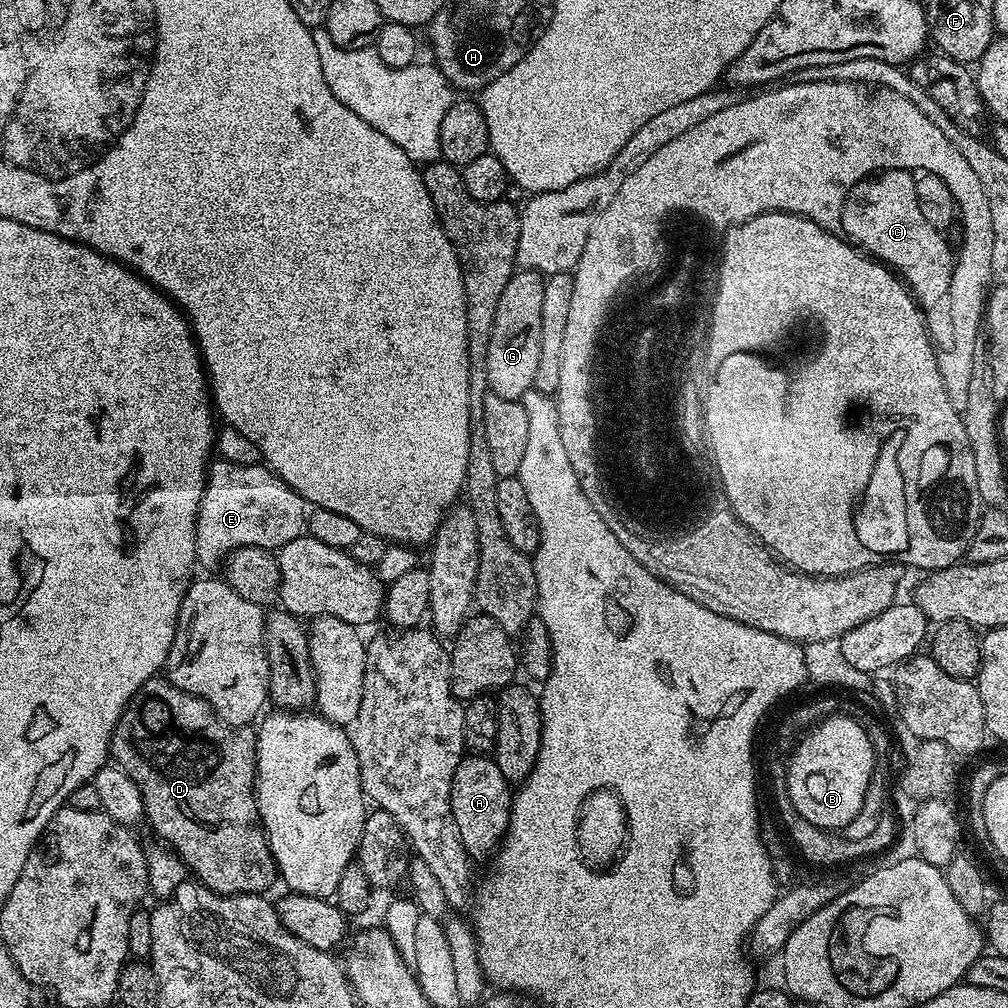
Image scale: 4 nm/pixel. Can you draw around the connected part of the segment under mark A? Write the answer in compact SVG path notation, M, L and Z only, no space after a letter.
M468 754L460 761L458 770L454 770L452 789L450 790L450 810L454 814L454 826L458 826L458 834L465 852L473 861L487 861L499 849L504 833L508 830L508 819L512 813L514 792L510 782L498 770L495 759L488 754Z

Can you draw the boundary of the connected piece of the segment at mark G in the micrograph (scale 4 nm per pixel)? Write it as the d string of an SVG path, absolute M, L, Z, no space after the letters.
M517 270L512 273L510 282L506 282L506 290L502 290L502 298L498 298L498 310L494 310L494 330L490 334L490 346L486 354L486 378L488 379L488 391L498 398L510 398L520 400L527 392L533 391L534 373L538 371L538 354L542 354L542 290L545 277L539 272Z

